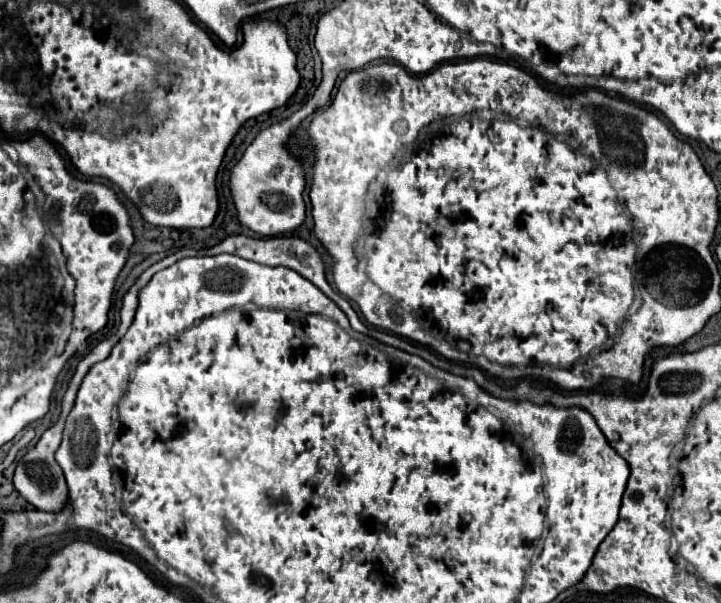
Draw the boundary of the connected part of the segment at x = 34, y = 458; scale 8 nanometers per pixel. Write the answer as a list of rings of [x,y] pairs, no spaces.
[[[57,421],[51,429],[47,429],[41,439],[37,441],[37,445],[33,449],[29,449],[23,459],[17,463],[15,469],[15,487],[17,491],[37,509],[43,511],[59,511],[63,507],[63,501],[67,501],[67,485],[65,485],[65,477],[61,467],[55,461],[55,451],[61,443],[61,433],[63,433],[63,423],[65,421]]]

